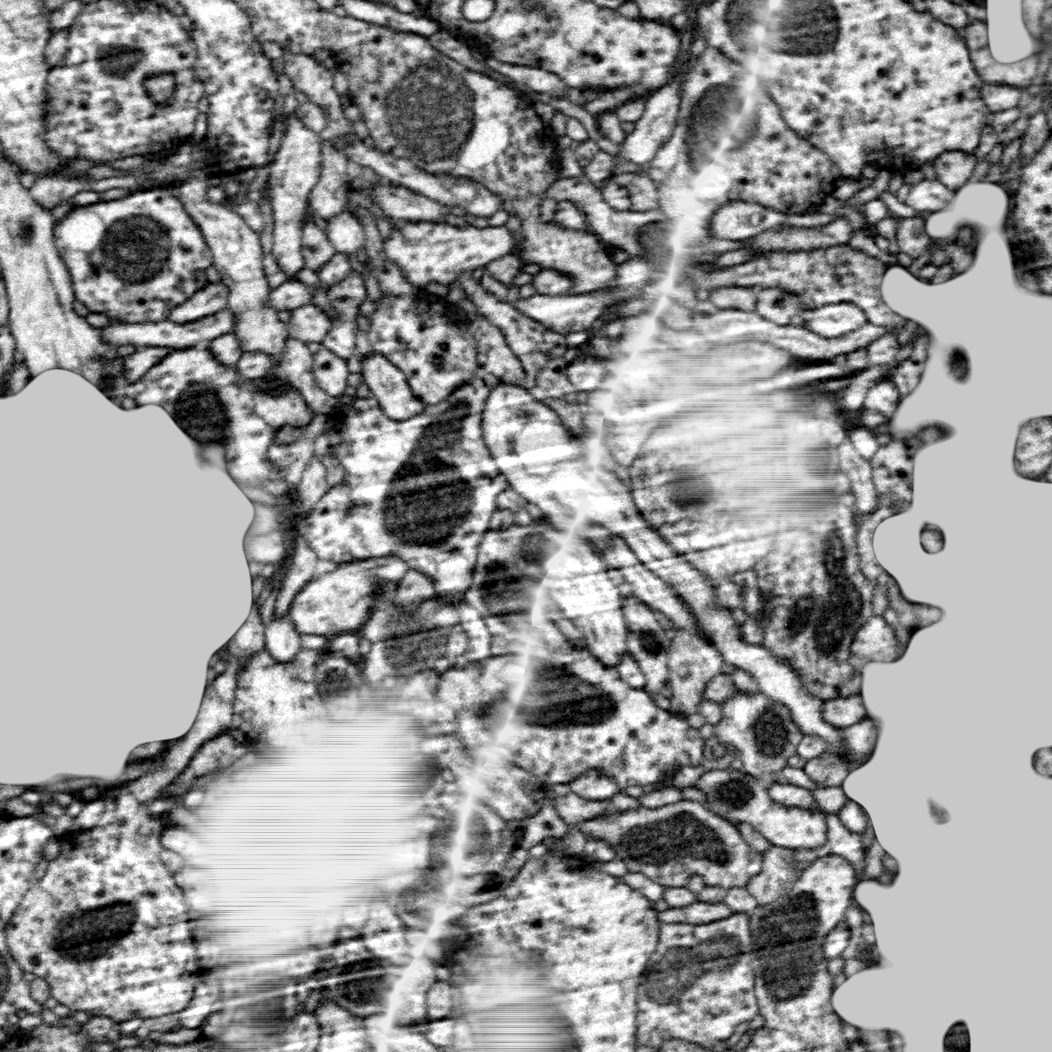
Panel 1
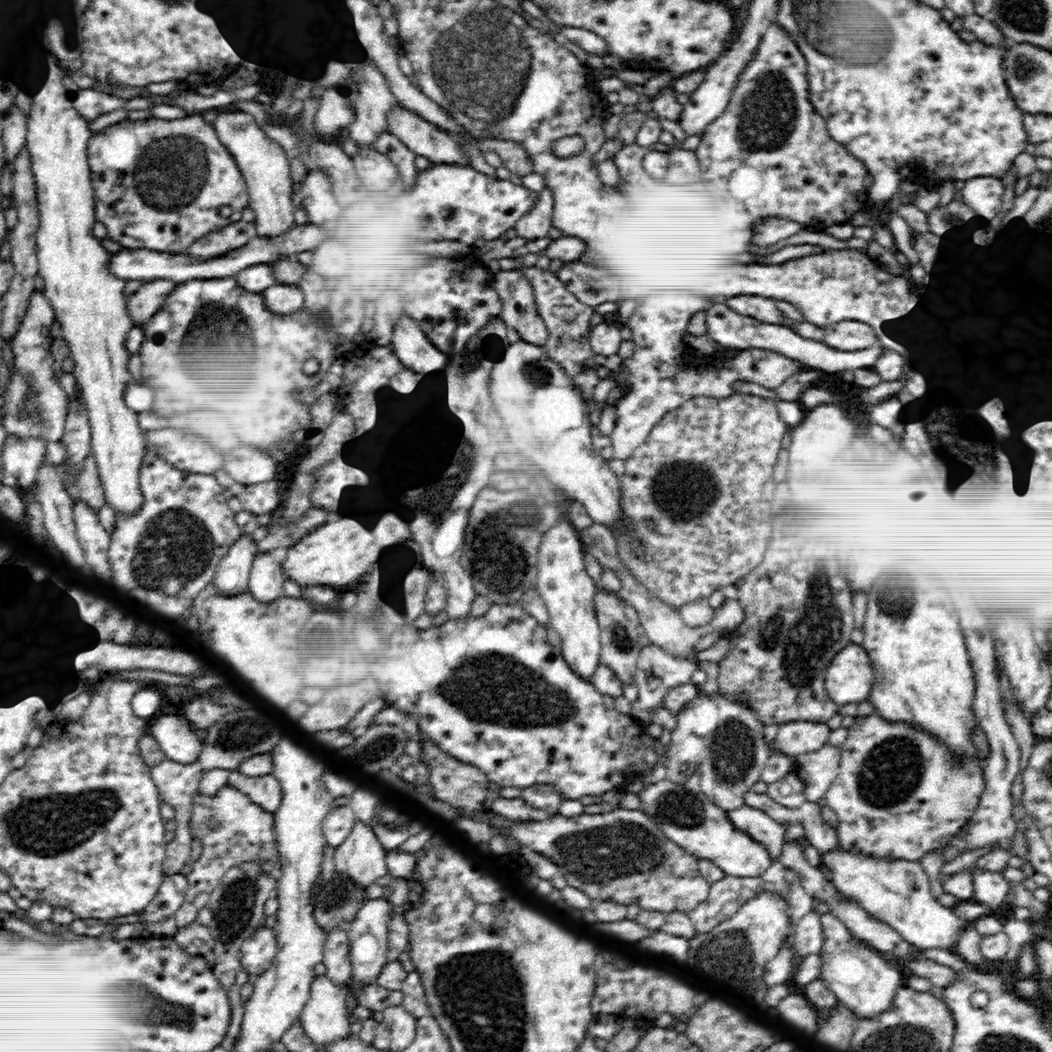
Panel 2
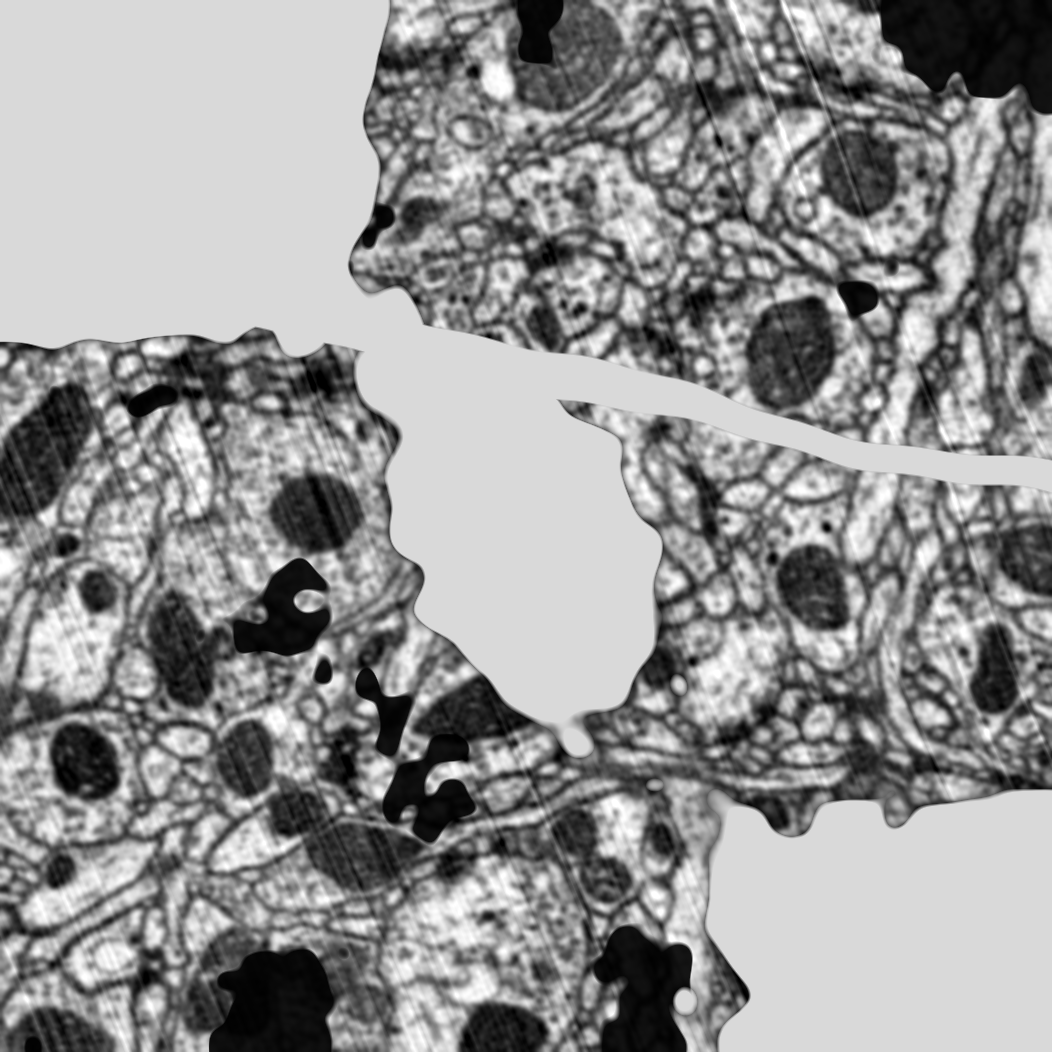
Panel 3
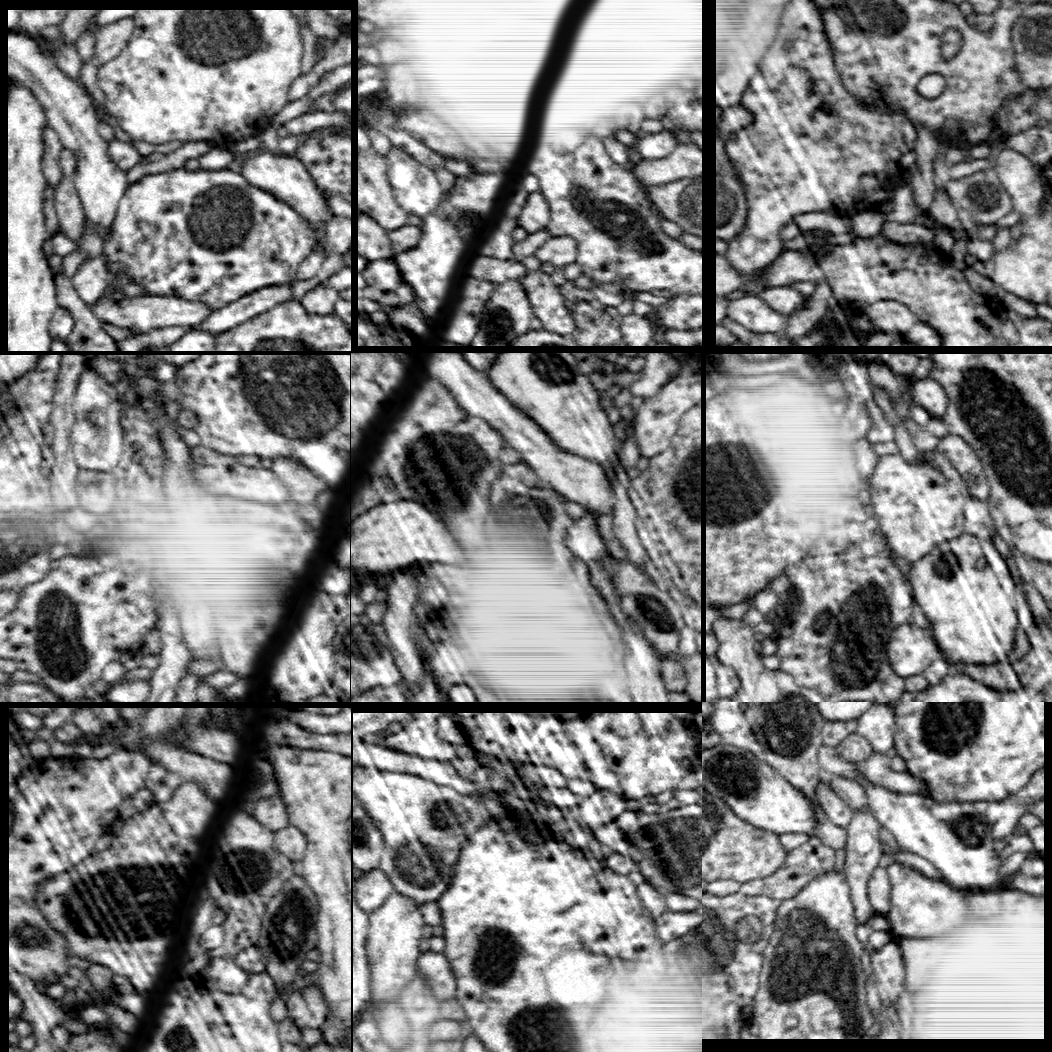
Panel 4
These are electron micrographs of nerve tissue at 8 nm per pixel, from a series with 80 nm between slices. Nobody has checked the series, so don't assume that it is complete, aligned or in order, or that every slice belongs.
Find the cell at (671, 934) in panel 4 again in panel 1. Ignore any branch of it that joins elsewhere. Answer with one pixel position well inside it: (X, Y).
(698, 913)

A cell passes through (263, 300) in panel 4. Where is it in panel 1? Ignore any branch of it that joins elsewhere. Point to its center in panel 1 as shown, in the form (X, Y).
(208, 301)

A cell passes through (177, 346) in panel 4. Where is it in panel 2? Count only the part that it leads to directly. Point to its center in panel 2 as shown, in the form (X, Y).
(144, 304)

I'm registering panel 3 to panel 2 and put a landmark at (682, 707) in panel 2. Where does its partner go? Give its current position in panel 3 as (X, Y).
(300, 717)

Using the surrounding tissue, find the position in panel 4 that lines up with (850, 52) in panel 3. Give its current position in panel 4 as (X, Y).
(228, 100)

